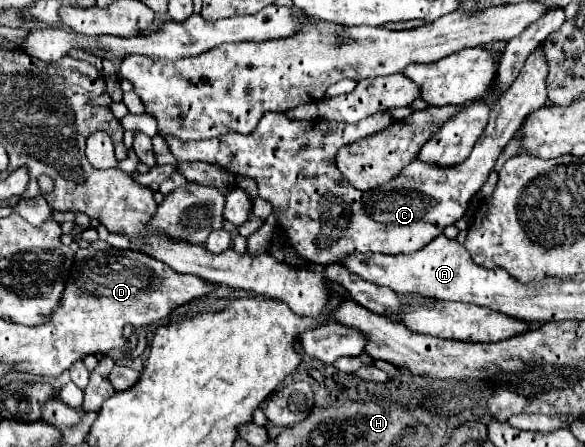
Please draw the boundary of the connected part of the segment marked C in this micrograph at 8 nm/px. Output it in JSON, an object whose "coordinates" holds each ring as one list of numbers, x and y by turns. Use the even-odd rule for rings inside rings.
{"coordinates":[[538,47,524,63,520,75,516,81,502,93,502,97,494,103,490,109,490,121,486,131,480,135,478,143,474,145,470,157,454,167,438,167,432,163,424,163,420,159,414,159,408,165,408,171,402,169,392,181,390,189,374,189,374,191,358,191,354,189,346,177,336,167,336,153,338,149,364,139,368,135,374,135,388,125,394,123,394,117,386,111,374,113,358,123,342,123,342,121,330,121,330,119,314,119,314,121,296,121,288,119,284,113,266,113,262,121,258,123,256,131,252,135,222,135,218,139,208,141,182,141,174,135,166,135,166,143,170,153,174,155,174,165,154,165,146,175,134,177,140,185,150,183,162,183,170,179,178,171,178,165,184,161,204,161,218,165,234,175,252,177,258,183,260,197,268,201,274,209,276,217,276,231,280,231,286,239,286,243,294,249,294,253,308,261,308,263,340,263,348,255,354,253,414,253,422,249,430,239,438,237,448,225,456,225,470,203,470,199,480,191,480,187,486,183,490,171,494,169,494,163,498,155,504,151,508,141,516,135,518,127,522,125,522,119,526,119,528,113,540,109,546,105,546,61,542,55,542,47]]}

